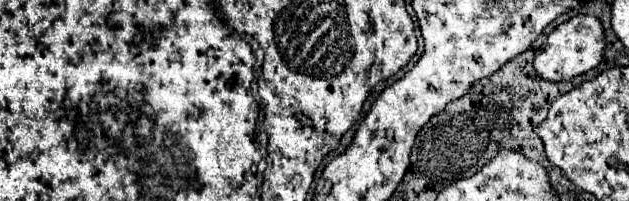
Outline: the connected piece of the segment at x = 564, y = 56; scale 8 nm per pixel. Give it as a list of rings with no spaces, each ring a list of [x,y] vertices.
[[[575,16],[561,26],[557,26],[545,40],[545,46],[535,54],[535,70],[541,78],[551,82],[571,80],[599,66],[605,50],[605,34],[599,18],[595,16]]]

